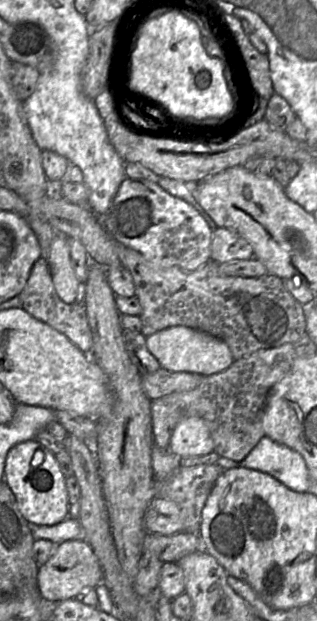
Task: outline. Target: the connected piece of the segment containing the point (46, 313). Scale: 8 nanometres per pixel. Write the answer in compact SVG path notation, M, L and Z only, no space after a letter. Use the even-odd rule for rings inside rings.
M40 258L33 266L27 283L19 294L21 308L35 319L42 321L65 335L81 351L92 358L93 336L85 306L85 286L80 284L80 294L75 302L68 304L60 299L54 288L48 260Z

